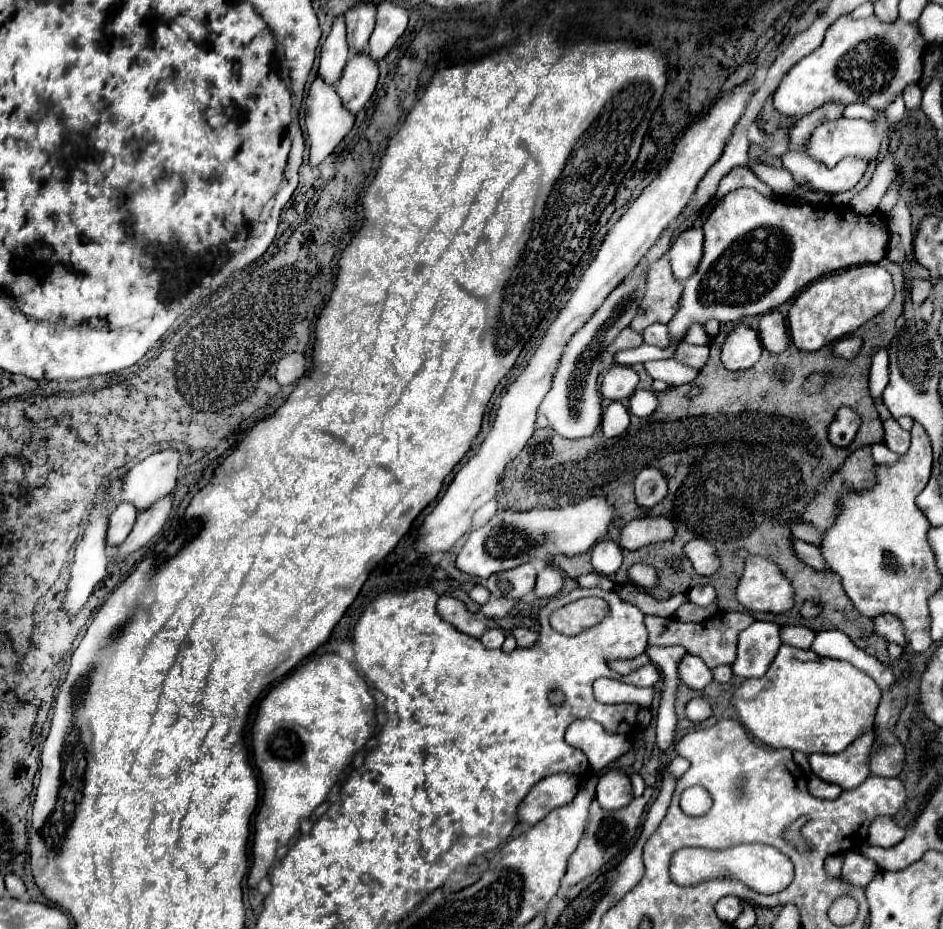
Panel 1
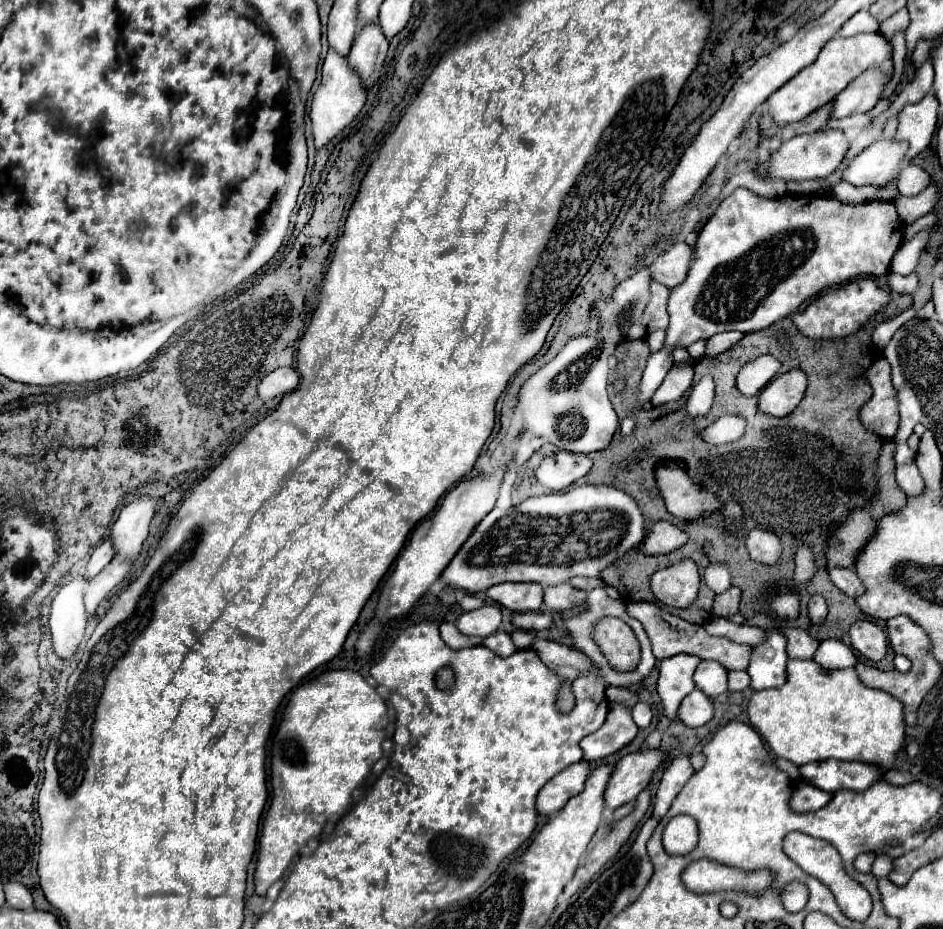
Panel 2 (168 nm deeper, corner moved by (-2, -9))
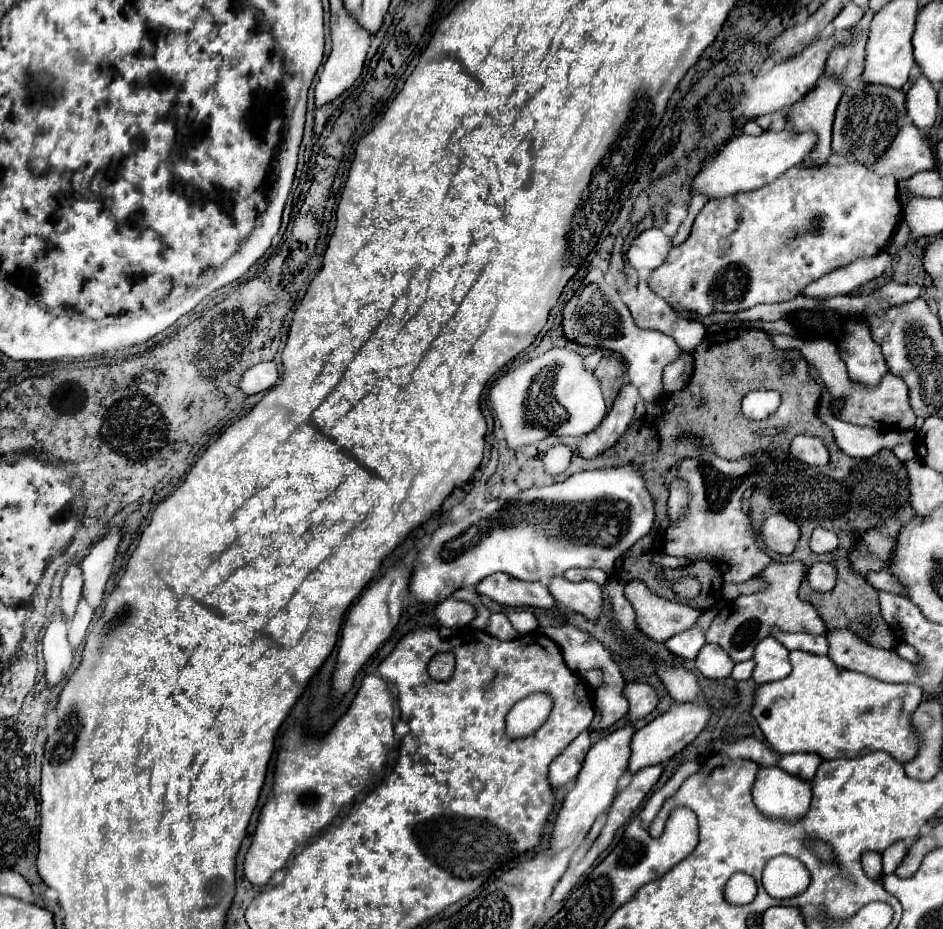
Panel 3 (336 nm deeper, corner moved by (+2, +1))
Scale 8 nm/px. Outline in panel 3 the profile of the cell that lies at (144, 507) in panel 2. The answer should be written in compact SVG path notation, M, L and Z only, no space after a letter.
M110 530L100 542L96 542L90 550L90 554L82 560L82 596L84 600L94 608L100 610L102 596L104 596L104 586L108 582L108 576L112 572L112 562L116 556L116 548L122 540L120 530Z

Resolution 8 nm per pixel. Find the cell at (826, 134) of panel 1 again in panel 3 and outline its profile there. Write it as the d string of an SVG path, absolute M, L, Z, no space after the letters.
M780 130L780 132L764 132L760 136L748 136L740 134L730 138L722 150L708 158L702 166L702 170L692 178L692 192L704 194L708 200L720 200L726 196L758 190L764 184L770 184L780 174L784 174L788 168L802 164L802 160L812 152L812 146L816 144L816 136L812 132L796 134L794 130Z

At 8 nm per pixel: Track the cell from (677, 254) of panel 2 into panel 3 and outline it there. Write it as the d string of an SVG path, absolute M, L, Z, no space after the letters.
M650 228L632 240L626 258L638 272L652 272L656 266L660 266L660 262L664 262L668 250L670 238L660 228Z

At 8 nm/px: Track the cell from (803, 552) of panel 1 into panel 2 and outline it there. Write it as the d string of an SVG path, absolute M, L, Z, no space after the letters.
M828 568L828 576L848 596L858 596L862 592L862 584L850 568Z

